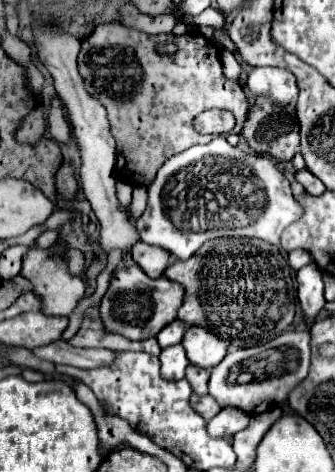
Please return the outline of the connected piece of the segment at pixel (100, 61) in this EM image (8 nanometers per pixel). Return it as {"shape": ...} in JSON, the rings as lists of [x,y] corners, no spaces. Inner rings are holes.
{"shape":[[[120,23],[98,25],[90,37],[80,43],[78,55],[78,71],[84,79],[84,85],[90,95],[94,95],[106,109],[112,137],[116,139],[118,163],[116,173],[118,181],[134,183],[134,185],[150,185],[166,159],[172,155],[196,145],[206,139],[192,129],[192,119],[206,109],[226,109],[234,113],[236,127],[232,134],[240,134],[246,121],[248,99],[238,81],[224,77],[220,63],[220,49],[200,33],[184,33],[184,35],[148,35],[134,29],[126,29]],[[160,43],[176,43],[178,51],[174,55],[160,55],[156,47]]]}

